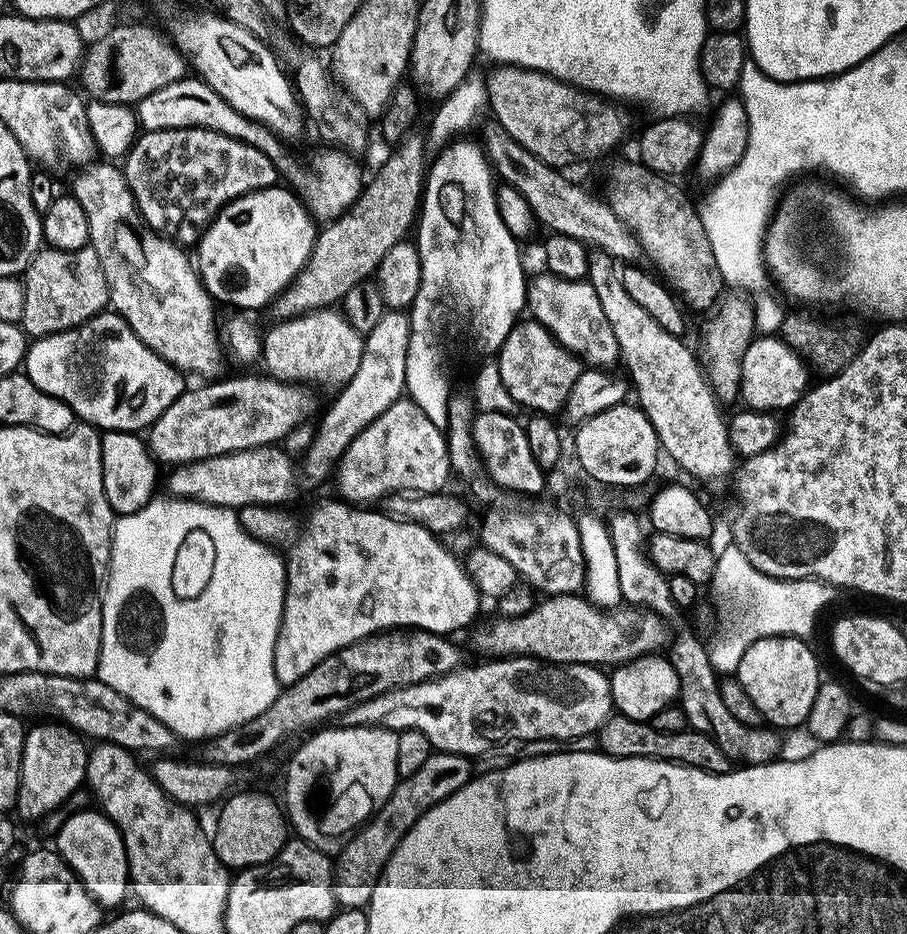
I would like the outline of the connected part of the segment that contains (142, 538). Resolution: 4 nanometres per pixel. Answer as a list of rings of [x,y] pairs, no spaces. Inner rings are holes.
[[[159,498],[153,499],[144,508],[139,508],[137,512],[131,512],[128,516],[120,516],[115,521],[112,529],[112,554],[110,557],[110,563],[106,573],[106,596],[109,601],[117,600],[118,603],[124,604],[120,608],[120,640],[128,647],[128,656],[124,656],[121,660],[116,660],[112,664],[112,668],[107,666],[101,667],[98,672],[99,679],[103,680],[104,683],[113,685],[121,690],[127,690],[126,695],[132,703],[137,704],[142,710],[146,710],[154,718],[158,718],[158,722],[162,722],[166,727],[171,730],[177,738],[183,738],[184,736],[188,740],[197,740],[197,742],[203,742],[209,739],[210,734],[219,734],[221,732],[228,732],[233,726],[236,725],[236,682],[260,682],[260,688],[246,688],[246,698],[254,710],[255,716],[258,715],[258,710],[266,710],[274,701],[276,697],[280,695],[282,691],[282,685],[279,678],[276,676],[274,670],[274,650],[276,649],[276,639],[280,637],[280,623],[284,620],[284,597],[286,595],[286,563],[279,556],[275,547],[269,546],[265,541],[256,539],[247,528],[244,527],[241,517],[237,515],[231,508],[219,508],[213,504],[204,504],[201,500],[185,500],[183,498]],[[222,642],[260,642],[260,644],[228,644],[228,648],[258,648],[260,650],[260,676],[226,676],[222,674],[222,668],[214,668],[214,666],[222,666]]]

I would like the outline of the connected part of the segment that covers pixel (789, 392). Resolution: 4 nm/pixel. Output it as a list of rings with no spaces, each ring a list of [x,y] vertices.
[[[757,335],[757,340],[745,347],[744,357],[738,365],[740,372],[740,396],[749,409],[758,412],[779,413],[779,408],[795,408],[810,387],[808,372],[810,368],[790,345],[784,343],[779,335]]]

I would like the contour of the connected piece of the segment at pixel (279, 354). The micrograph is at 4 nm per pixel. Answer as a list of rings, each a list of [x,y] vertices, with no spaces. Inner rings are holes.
[[[331,307],[308,312],[304,316],[294,317],[292,320],[281,320],[273,323],[273,328],[262,336],[262,364],[265,364],[267,375],[276,380],[283,380],[288,384],[317,386],[316,384],[349,384],[362,362],[365,337],[347,320],[349,317],[343,311],[336,312]]]

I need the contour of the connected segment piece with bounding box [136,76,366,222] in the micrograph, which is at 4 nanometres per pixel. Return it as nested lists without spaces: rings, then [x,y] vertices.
[[[185,76],[178,82],[164,86],[161,90],[156,90],[154,94],[140,100],[136,105],[136,113],[137,123],[145,131],[186,128],[212,129],[266,153],[276,162],[281,173],[286,174],[291,182],[289,185],[299,192],[309,213],[317,221],[322,220],[320,222],[339,219],[348,209],[352,208],[365,189],[366,176],[364,178],[360,173],[359,166],[352,161],[355,159],[347,151],[335,146],[321,147],[321,152],[313,154],[310,168],[300,171],[297,162],[286,156],[283,146],[285,143],[275,133],[261,122],[248,119],[240,111],[234,110],[210,85],[194,76]]]

